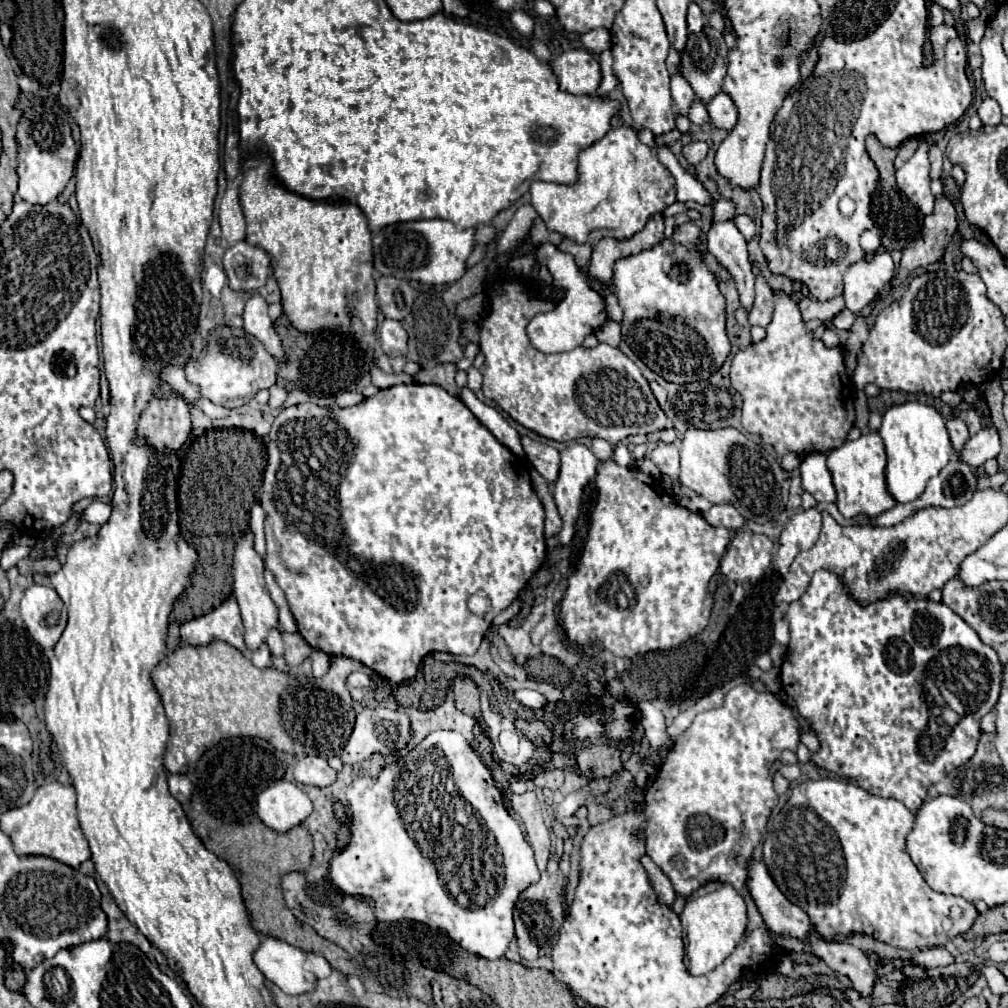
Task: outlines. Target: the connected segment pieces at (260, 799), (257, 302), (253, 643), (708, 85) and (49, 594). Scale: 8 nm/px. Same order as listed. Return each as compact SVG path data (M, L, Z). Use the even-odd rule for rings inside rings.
M279 780L257 796L257 816L275 832L289 832L313 812L309 796L293 782Z
M253 294L245 302L243 328L245 328L247 334L255 336L275 360L285 362L281 340L279 340L279 336L277 336L277 332L273 328L273 322L271 322L271 318L267 314L267 302L259 294Z
M247 532L239 542L237 542L237 548L235 548L235 556L233 556L233 580L235 580L235 588L233 588L233 594L237 598L237 604L241 608L241 618L243 618L243 626L245 626L245 646L249 650L257 650L269 630L277 628L277 606L275 602L271 600L269 596L269 590L265 586L265 578L263 578L263 560L261 556L257 556L257 552L253 552L253 534Z
M709 24L699 34L689 34L685 50L681 52L679 74L691 84L697 100L703 104L709 104L709 100L721 92L723 78L727 74L727 46L725 46L723 34Z
M31 584L25 590L21 600L21 616L33 640L43 648L53 648L67 624L63 600L53 586L45 584Z

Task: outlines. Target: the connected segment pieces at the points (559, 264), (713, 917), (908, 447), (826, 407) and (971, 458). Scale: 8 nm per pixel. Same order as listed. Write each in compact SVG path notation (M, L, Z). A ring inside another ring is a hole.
M541 244L537 246L533 252L527 252L523 256L517 256L509 262L509 274L513 278L521 278L525 276L523 270L533 270L535 264L545 264L547 270L553 276L553 286L565 290L565 298L557 304L555 312L549 314L539 314L535 316L529 326L527 326L527 334L531 344L545 352L545 354L553 354L553 352L567 352L573 350L577 346L583 344L585 336L597 332L605 322L607 322L607 310L605 310L605 300L601 298L599 292L595 292L589 282L585 280L585 276L581 274L579 266L575 264L575 258L567 252L561 252L559 248L555 248L553 244Z
M707 882L687 898L685 910L681 912L681 922L687 940L683 958L687 972L691 976L703 976L723 964L725 958L729 958L737 944L745 938L747 908L739 892L731 884Z
M921 402L891 406L883 414L883 426L879 434L887 450L887 468L885 468L887 492L899 504L913 502L917 496L921 496L927 482L933 476L937 476L937 472L951 460L953 454L943 416L933 406Z
M779 292L775 296L775 314L767 326L767 336L761 342L737 352L731 362L731 386L743 398L743 428L759 436L765 444L773 446L779 456L789 452L797 456L807 456L813 452L823 454L831 448L839 448L855 424L855 384L847 374L843 360L843 346L825 348L821 340L813 338L805 330L805 322L795 300L785 292Z
M983 426L975 436L969 438L969 442L965 444L963 452L961 452L961 460L973 468L983 466L985 460L989 458L997 458L1001 450L1001 442L999 442L999 432L997 428L991 426Z

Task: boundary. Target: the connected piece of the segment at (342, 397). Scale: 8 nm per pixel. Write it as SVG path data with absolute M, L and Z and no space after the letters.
M343 392L343 394L337 394L335 396L335 402L339 406L355 406L355 404L359 404L363 400L365 400L363 394L353 394L353 392Z

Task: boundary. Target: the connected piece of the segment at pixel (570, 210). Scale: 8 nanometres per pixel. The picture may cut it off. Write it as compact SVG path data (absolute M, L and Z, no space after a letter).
M611 128L603 138L593 142L589 148L579 152L579 168L577 168L577 182L575 184L553 184L535 180L529 186L531 204L537 214L543 218L549 230L555 230L571 240L577 242L595 242L601 236L613 236L625 240L637 234L649 220L653 212L663 212L669 204L675 202L675 178L669 170L659 162L657 154L639 142L637 132L633 128Z

